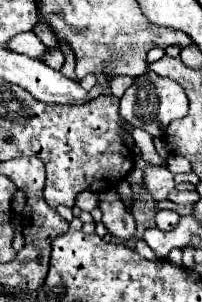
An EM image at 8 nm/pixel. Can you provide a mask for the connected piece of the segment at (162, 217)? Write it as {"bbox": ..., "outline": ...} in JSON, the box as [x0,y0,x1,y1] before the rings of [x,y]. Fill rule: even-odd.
{"bbox":[156,211,180,231],"outline":[[[158,211],[156,213],[156,227],[160,231],[170,231],[176,227],[178,219],[180,219],[180,215],[176,211]]]}

